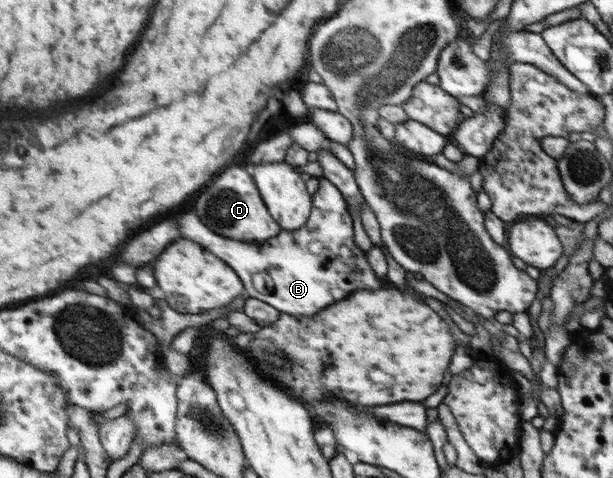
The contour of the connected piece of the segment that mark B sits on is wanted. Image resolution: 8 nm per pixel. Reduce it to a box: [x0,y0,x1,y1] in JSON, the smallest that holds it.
[179,176,383,317]

